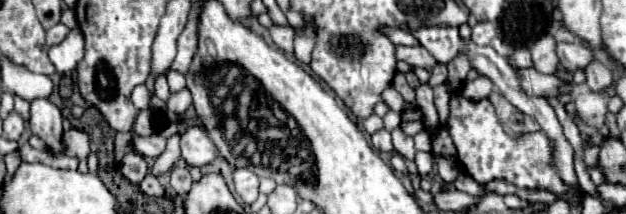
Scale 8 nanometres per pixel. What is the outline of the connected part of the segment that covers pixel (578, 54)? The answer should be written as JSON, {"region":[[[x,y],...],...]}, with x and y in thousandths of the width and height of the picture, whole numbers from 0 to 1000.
{"region":[[[915,196],[915,206],[890,206],[890,262],[893,290],[903,327],[919,336],[919,327],[935,327],[947,280],[947,234],[938,224],[928,196]]]}

